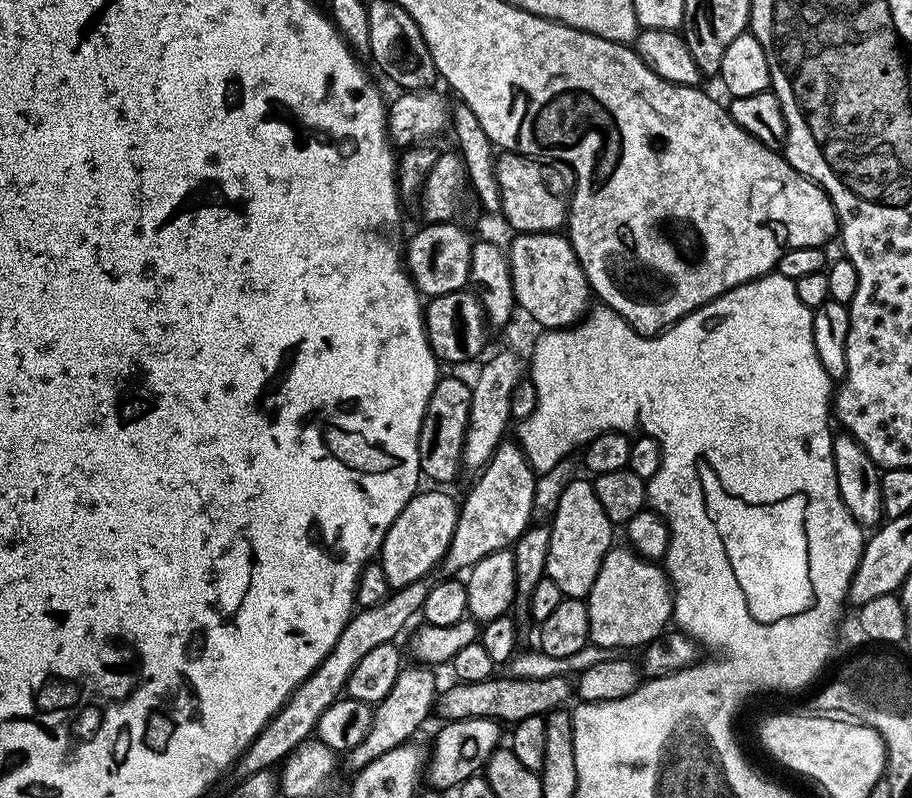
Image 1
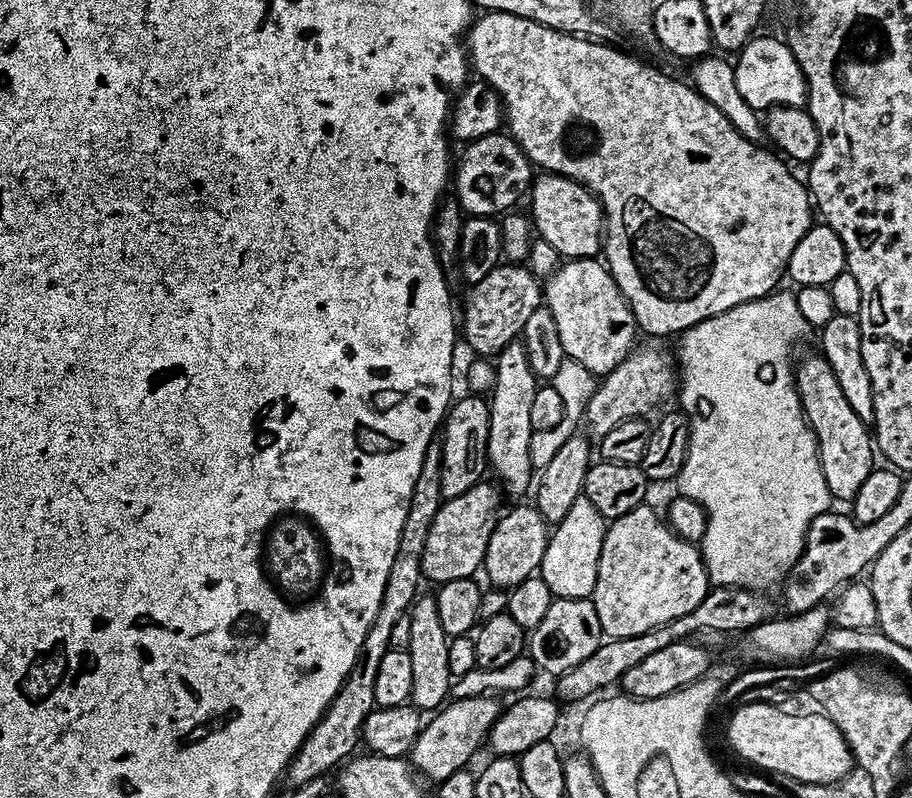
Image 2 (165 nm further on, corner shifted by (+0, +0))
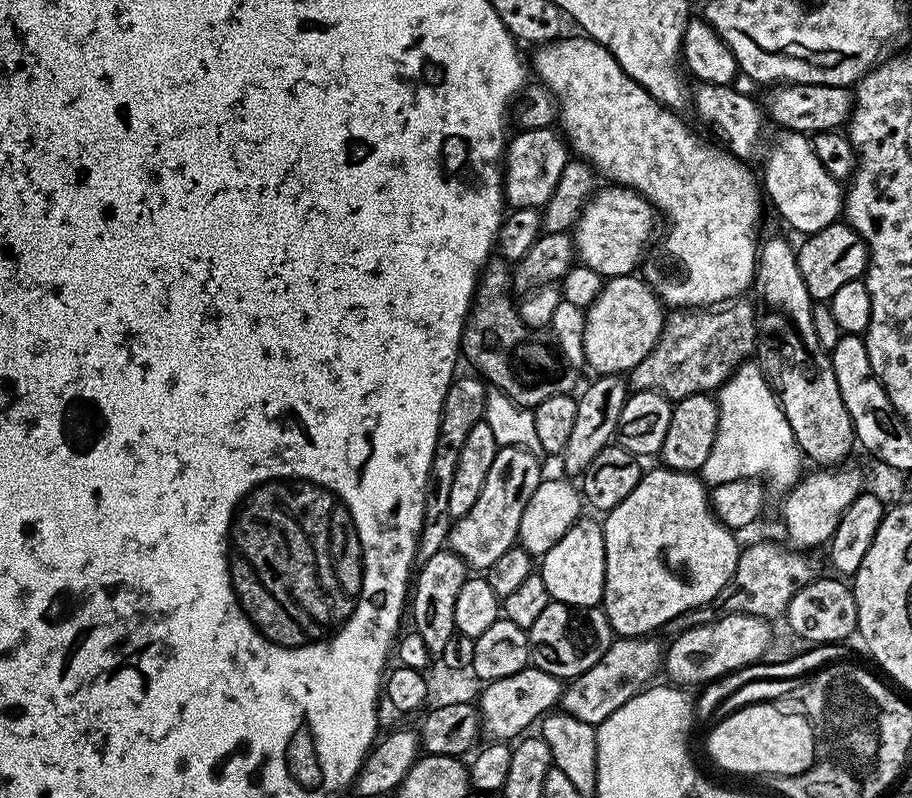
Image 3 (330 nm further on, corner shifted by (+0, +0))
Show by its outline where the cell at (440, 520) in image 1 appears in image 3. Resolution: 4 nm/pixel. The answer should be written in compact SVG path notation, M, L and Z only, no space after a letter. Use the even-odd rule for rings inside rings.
M501 447L494 462L490 462L490 474L482 486L482 494L478 494L478 502L453 523L448 533L447 547L463 557L469 569L486 570L494 566L494 561L517 543L522 512L530 498L534 498L534 490L538 490L542 479L539 458L528 448Z

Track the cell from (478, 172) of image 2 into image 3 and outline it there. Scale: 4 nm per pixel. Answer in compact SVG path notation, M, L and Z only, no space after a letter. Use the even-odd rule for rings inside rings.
M555 127L523 129L507 141L502 161L504 198L512 208L539 208L550 202L570 159L570 144Z

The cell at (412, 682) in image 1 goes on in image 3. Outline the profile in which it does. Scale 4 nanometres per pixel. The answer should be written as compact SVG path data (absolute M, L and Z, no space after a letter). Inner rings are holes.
M441 550L438 554L427 557L423 563L419 565L418 579L410 596L410 620L412 616L416 623L413 624L414 631L422 634L422 642L426 642L429 653L438 654L446 650L447 640L456 631L454 602L458 599L458 590L462 590L462 586L468 581L470 569L463 557L451 550Z

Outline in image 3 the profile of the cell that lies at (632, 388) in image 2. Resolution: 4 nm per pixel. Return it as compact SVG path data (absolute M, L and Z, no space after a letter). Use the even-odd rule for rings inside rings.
M746 300L721 308L675 309L666 318L660 341L634 366L630 384L637 392L660 392L675 402L690 394L715 393L749 356L756 342L756 316Z

